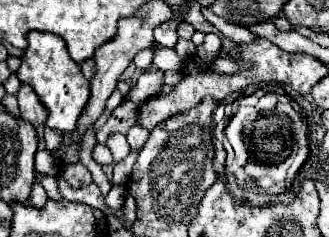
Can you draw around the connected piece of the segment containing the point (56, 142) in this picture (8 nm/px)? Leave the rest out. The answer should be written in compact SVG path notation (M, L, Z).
M46 129L44 131L44 141L46 141L46 149L50 153L58 153L62 151L62 133L60 131L54 131L54 129Z

